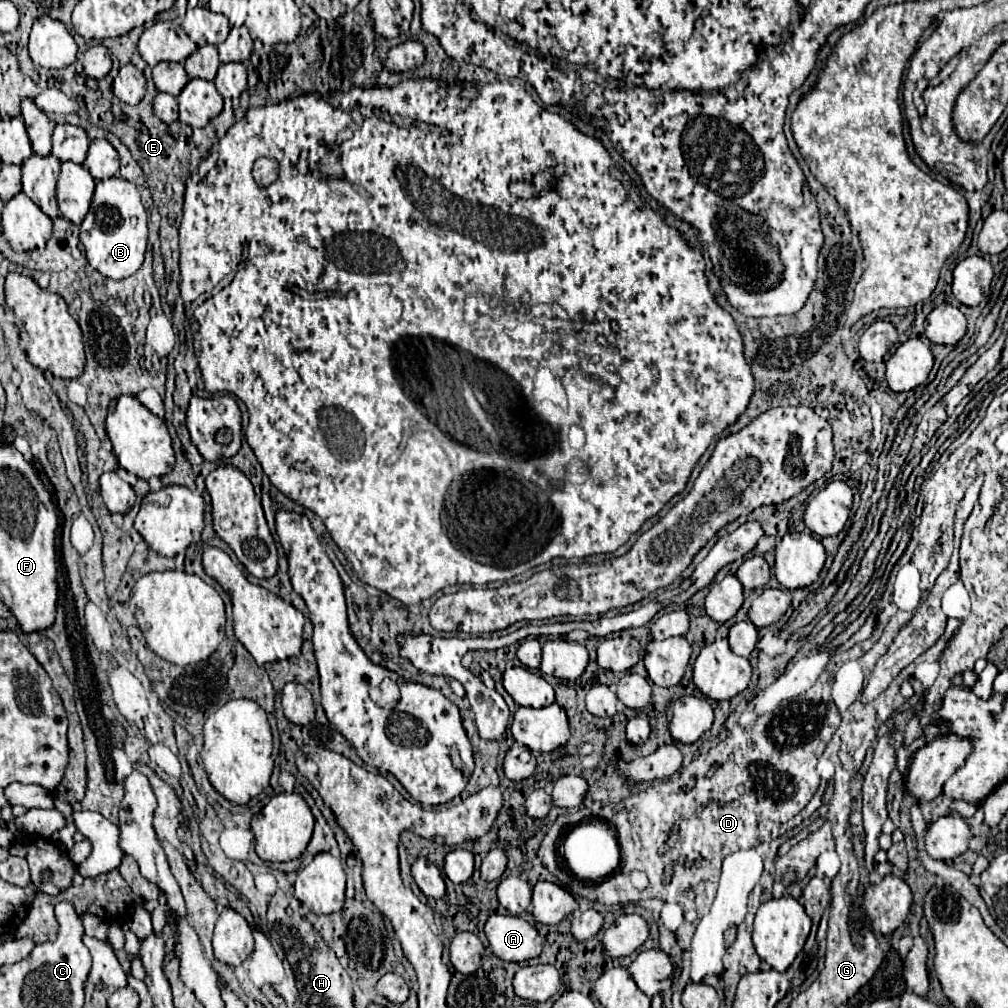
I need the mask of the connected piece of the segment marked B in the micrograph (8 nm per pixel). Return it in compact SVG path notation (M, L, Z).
M123 177L97 181L91 209L81 223L81 243L89 265L109 279L125 279L141 269L147 249L147 213L135 183Z

